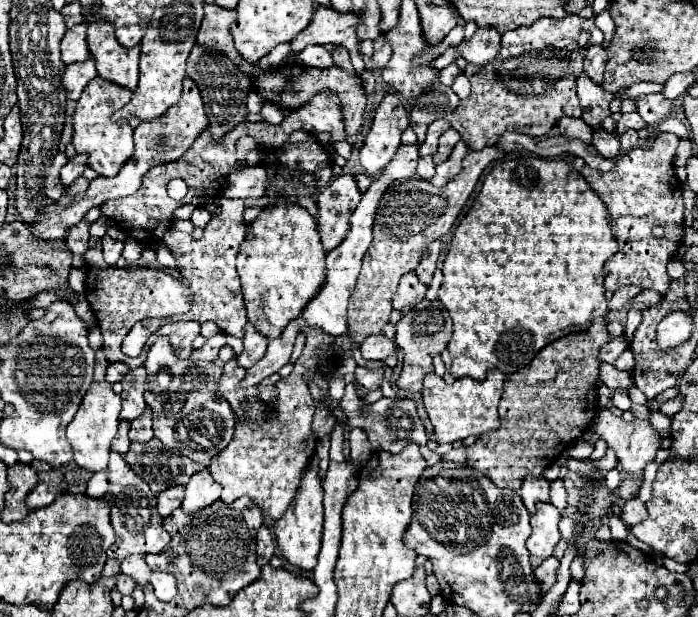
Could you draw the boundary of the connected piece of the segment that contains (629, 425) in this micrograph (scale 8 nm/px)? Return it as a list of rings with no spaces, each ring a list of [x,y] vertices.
[[[602,408],[602,410],[598,412],[598,418],[596,418],[592,430],[594,430],[602,440],[606,440],[610,448],[616,450],[616,456],[618,456],[618,460],[620,460],[620,468],[622,468],[624,474],[636,474],[636,476],[642,474],[642,472],[644,472],[644,466],[654,460],[654,456],[656,456],[656,452],[658,452],[658,448],[660,448],[660,442],[662,442],[660,434],[652,428],[650,420],[634,418],[632,422],[626,422],[626,420],[614,416],[608,408]]]

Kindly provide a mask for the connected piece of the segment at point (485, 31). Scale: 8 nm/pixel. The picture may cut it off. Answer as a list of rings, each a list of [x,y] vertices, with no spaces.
[[[478,28],[470,40],[464,40],[456,46],[460,56],[466,62],[488,64],[500,52],[500,34],[492,28]]]

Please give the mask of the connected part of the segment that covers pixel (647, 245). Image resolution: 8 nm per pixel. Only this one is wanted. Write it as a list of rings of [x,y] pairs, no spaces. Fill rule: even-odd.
[[[660,134],[650,150],[634,148],[628,154],[616,158],[612,172],[598,172],[590,166],[582,168],[582,178],[588,182],[590,190],[598,194],[608,210],[614,236],[618,240],[618,252],[604,264],[604,286],[616,292],[624,286],[652,288],[664,294],[670,286],[670,276],[666,274],[666,264],[674,258],[676,250],[682,246],[682,182],[674,176],[672,158],[676,154],[680,138],[676,134]],[[662,226],[666,234],[662,238],[652,236],[652,228]]]

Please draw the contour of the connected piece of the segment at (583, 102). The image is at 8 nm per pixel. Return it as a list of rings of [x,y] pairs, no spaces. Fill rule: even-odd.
[[[586,72],[580,74],[580,78],[576,78],[576,92],[580,98],[580,108],[582,108],[582,120],[592,126],[598,128],[600,122],[610,116],[608,110],[608,102],[614,98],[612,94],[604,92],[604,88],[596,82],[592,82],[588,78]]]

